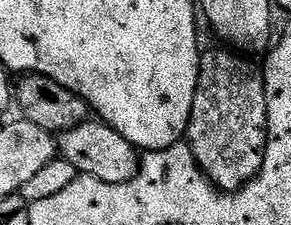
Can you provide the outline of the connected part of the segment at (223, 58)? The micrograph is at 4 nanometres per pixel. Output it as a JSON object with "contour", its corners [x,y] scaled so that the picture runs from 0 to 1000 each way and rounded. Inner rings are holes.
{"contour":[[[704,218],[687,244],[687,333],[667,427],[639,640],[667,676],[701,787],[759,853],[808,853],[893,778],[921,671],[921,449],[914,373],[890,289],[811,231]]]}

